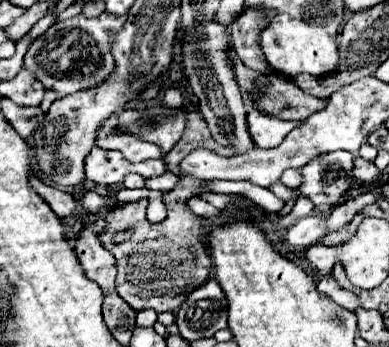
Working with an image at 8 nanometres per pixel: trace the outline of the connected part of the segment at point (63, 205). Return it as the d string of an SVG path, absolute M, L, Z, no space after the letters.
M31 172L31 176L29 176L29 184L35 188L35 192L37 192L41 198L45 198L45 202L49 204L49 208L51 208L59 218L65 218L65 216L69 216L69 214L73 212L75 200L73 200L71 194L47 186L47 184L41 182L33 172Z

